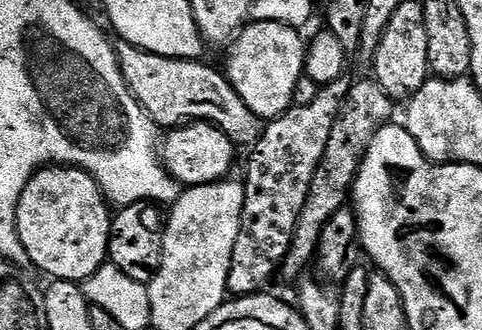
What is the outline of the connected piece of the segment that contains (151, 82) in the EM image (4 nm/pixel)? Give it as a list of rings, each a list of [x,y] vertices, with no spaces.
[[[118,40],[115,45],[117,62],[127,87],[145,109],[146,115],[162,130],[178,129],[195,121],[206,121],[219,127],[238,147],[257,144],[263,128],[262,118],[256,117],[234,91],[233,85],[220,68],[204,65],[204,60],[188,61],[178,57],[164,57]]]

